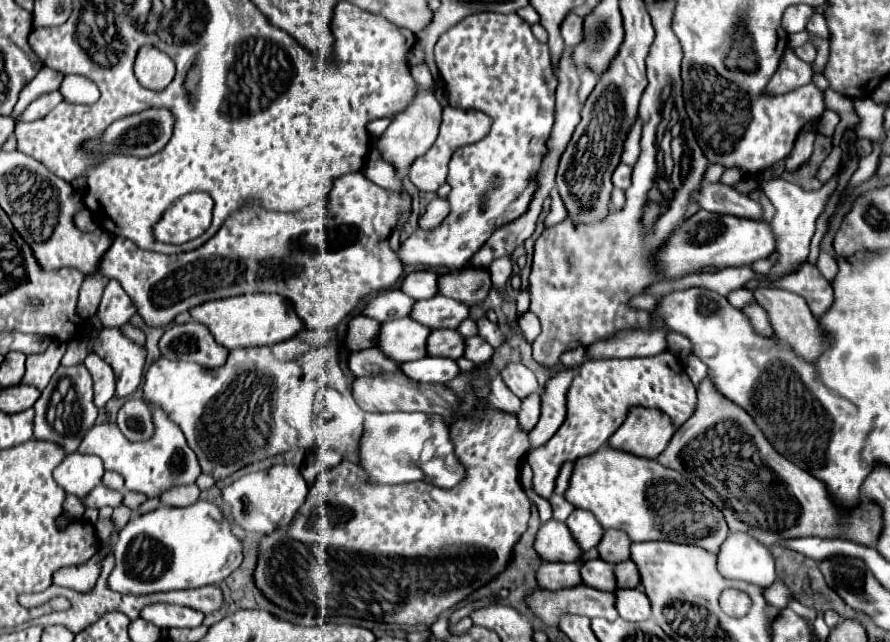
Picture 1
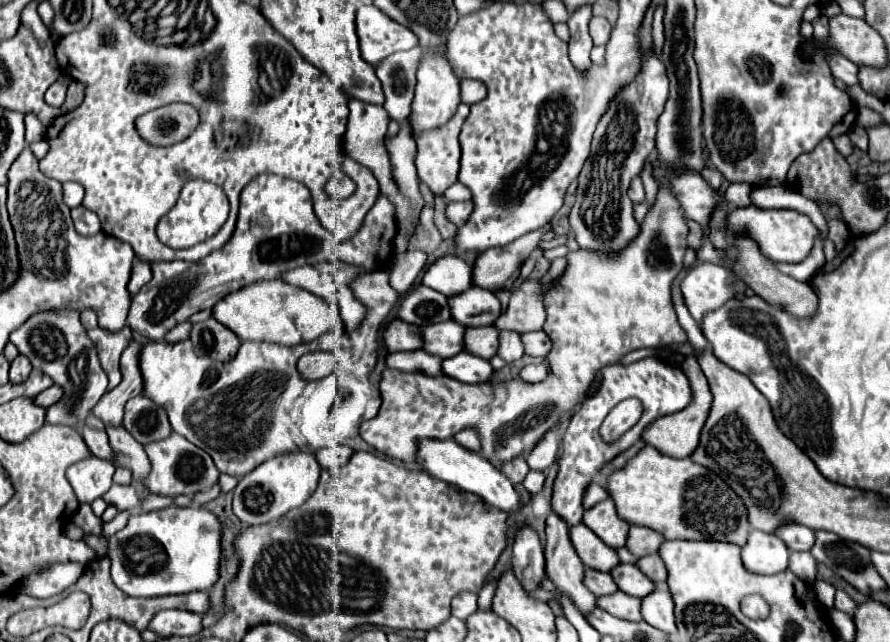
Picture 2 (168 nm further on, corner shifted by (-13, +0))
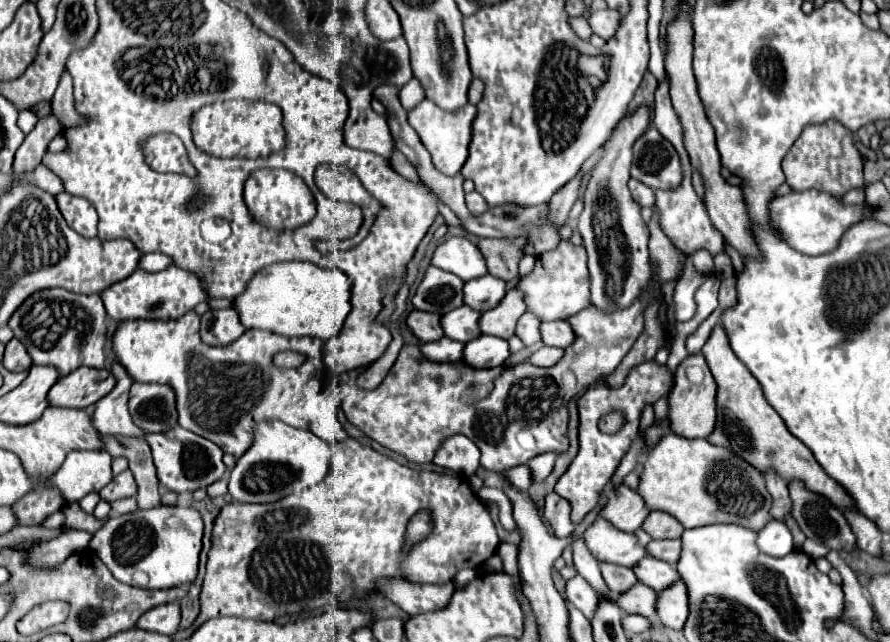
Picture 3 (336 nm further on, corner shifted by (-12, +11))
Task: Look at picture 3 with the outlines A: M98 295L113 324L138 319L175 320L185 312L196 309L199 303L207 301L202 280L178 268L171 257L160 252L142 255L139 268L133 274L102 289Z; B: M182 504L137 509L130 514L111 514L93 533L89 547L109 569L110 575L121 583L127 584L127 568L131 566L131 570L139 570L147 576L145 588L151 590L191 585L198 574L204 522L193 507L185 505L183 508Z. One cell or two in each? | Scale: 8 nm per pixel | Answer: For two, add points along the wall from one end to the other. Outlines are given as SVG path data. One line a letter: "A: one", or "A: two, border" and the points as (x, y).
A: two, border (173, 262), (167, 268), (155, 272), (139, 268)
B: one

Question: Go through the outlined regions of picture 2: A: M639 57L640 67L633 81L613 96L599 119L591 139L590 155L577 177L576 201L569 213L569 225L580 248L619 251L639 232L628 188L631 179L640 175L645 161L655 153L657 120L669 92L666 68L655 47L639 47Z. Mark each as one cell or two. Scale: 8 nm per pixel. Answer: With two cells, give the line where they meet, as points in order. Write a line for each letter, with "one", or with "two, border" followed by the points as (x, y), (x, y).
A: one

